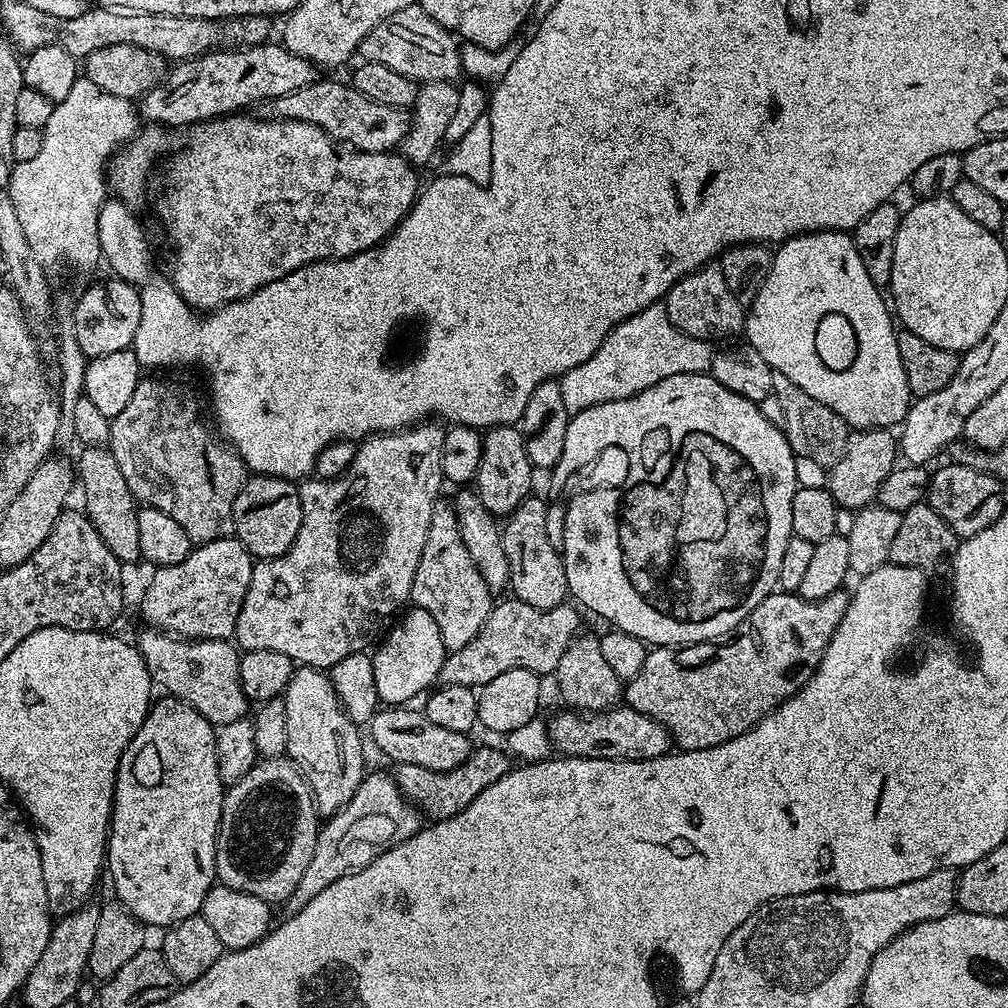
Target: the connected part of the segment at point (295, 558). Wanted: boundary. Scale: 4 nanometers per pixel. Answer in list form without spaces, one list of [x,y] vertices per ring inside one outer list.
[[[421,422],[403,430],[382,432],[367,437],[357,447],[356,457],[352,465],[348,467],[347,474],[338,476],[334,480],[308,478],[299,485],[300,501],[304,513],[302,514],[302,526],[298,530],[298,538],[294,542],[294,546],[290,546],[290,550],[286,550],[286,554],[282,554],[278,558],[256,560],[252,566],[250,586],[246,590],[242,610],[236,619],[236,631],[234,633],[235,643],[244,652],[250,650],[278,650],[289,656],[297,665],[331,670],[336,663],[341,662],[342,658],[346,658],[347,655],[364,652],[368,648],[366,647],[367,644],[372,639],[375,641],[381,635],[385,625],[409,603],[412,587],[414,586],[414,574],[418,570],[418,562],[422,558],[422,546],[426,546],[426,530],[430,530],[430,514],[434,514],[434,506],[437,500],[441,499],[440,487],[445,487],[446,484],[444,471],[442,470],[445,429],[439,423],[436,423],[437,425],[432,423],[436,422]]]

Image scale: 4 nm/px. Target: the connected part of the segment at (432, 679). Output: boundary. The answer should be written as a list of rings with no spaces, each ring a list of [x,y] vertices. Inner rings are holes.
[[[415,606],[409,607],[387,632],[379,641],[380,649],[371,653],[374,683],[379,699],[385,705],[404,706],[409,703],[407,700],[412,700],[415,696],[423,697],[439,681],[446,649],[442,633],[438,631],[438,622],[434,622],[434,618],[426,614],[426,610]]]

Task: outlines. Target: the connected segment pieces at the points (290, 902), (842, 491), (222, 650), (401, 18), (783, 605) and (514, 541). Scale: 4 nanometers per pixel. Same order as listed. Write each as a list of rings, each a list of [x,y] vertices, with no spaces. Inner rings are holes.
[[[369,771],[364,781],[358,786],[354,798],[342,806],[333,816],[323,821],[320,833],[316,835],[314,858],[310,858],[310,866],[306,866],[306,874],[302,874],[298,886],[294,886],[294,894],[290,894],[286,901],[289,913],[302,910],[310,898],[322,894],[326,886],[338,882],[338,878],[346,878],[346,874],[354,874],[374,858],[378,858],[395,844],[406,842],[422,827],[422,816],[412,803],[401,794],[395,779],[384,772]]]
[[[865,428],[851,433],[846,454],[838,458],[836,465],[827,469],[826,487],[828,493],[836,499],[837,505],[841,509],[859,510],[868,507],[876,500],[878,490],[882,482],[892,469],[898,464],[898,440],[889,429],[886,428]]]
[[[151,626],[145,629],[138,639],[138,647],[157,689],[165,688],[163,691],[167,695],[194,706],[194,710],[198,710],[198,714],[213,726],[243,720],[249,715],[250,701],[238,676],[241,653],[235,643],[228,640],[186,640]]]
[[[414,2],[406,10],[398,10],[398,14],[390,14],[390,18],[378,22],[378,26],[366,34],[358,52],[364,60],[378,62],[406,78],[429,84],[461,79],[460,49],[457,37],[434,22],[434,18],[430,18],[430,14],[426,14],[419,3]]]
[[[773,590],[723,642],[683,646],[656,646],[651,649],[642,670],[622,688],[625,705],[658,722],[668,731],[677,749],[706,750],[750,730],[766,714],[786,702],[816,672],[822,654],[846,614],[849,593],[841,590],[821,600],[804,600],[798,594]]]
[[[529,494],[512,515],[503,521],[504,549],[510,562],[510,592],[515,599],[526,602],[538,610],[557,608],[569,599],[564,558],[559,547],[552,545],[548,533],[548,504],[536,494]]]

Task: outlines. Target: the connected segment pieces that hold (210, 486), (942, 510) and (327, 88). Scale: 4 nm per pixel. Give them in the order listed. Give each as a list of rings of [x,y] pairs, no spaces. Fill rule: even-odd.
[[[141,378],[138,386],[134,386],[130,403],[123,408],[122,414],[111,417],[111,421],[107,447],[111,448],[112,456],[118,461],[118,467],[126,477],[126,486],[130,486],[130,494],[134,494],[136,501],[154,510],[162,510],[162,514],[170,514],[170,518],[186,530],[193,545],[214,542],[235,533],[232,503],[250,479],[250,469],[235,448],[204,425],[200,400],[190,385],[180,380]]]
[[[945,462],[937,472],[933,471],[928,479],[926,502],[950,526],[957,538],[967,538],[986,530],[1002,514],[1006,507],[1004,500],[1005,485],[996,476],[965,464]]]
[[[318,78],[310,86],[302,86],[302,90],[294,90],[294,94],[271,101],[270,108],[276,111],[273,113],[277,117],[316,124],[333,141],[345,140],[349,149],[358,152],[391,152],[403,143],[412,125],[409,109],[382,106],[382,102],[366,98],[366,94],[353,88],[351,83],[339,84],[324,78]]]

